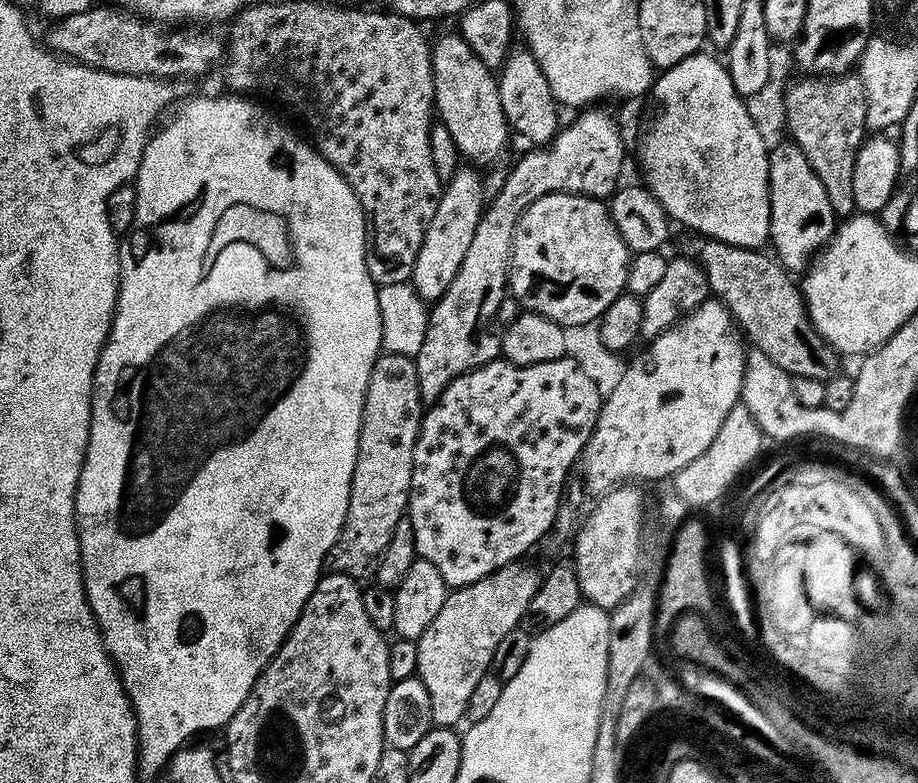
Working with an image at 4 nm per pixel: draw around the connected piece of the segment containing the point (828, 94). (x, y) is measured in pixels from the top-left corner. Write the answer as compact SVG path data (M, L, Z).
M837 75L835 78L804 78L801 84L793 83L787 89L788 128L792 131L795 147L806 154L812 164L812 169L820 179L820 184L826 186L826 194L832 203L833 213L840 218L848 218L857 211L854 198L854 170L860 149L866 143L868 98L864 89L864 81L859 75Z

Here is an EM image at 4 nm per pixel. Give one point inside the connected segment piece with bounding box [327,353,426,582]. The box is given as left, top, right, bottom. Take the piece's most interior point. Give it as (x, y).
(381, 490)

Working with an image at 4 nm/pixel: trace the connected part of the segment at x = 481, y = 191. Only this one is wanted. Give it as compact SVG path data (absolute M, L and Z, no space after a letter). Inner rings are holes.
M472 166L461 167L443 189L438 214L428 228L410 281L421 301L428 296L436 296L440 301L444 299L451 289L451 283L458 278L466 252L478 234L486 211L486 184L480 181L480 176L475 171L479 172Z

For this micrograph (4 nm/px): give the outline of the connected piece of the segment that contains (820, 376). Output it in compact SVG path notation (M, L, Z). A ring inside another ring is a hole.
M705 243L705 248L700 252L699 263L707 276L708 287L711 295L732 313L732 317L739 327L740 332L750 341L757 353L776 363L782 370L795 379L812 379L818 382L831 382L838 374L839 355L835 349L818 334L812 325L812 318L808 314L808 305L805 297L792 285L789 273L779 259L763 256L765 253L751 248L732 248L729 244Z

